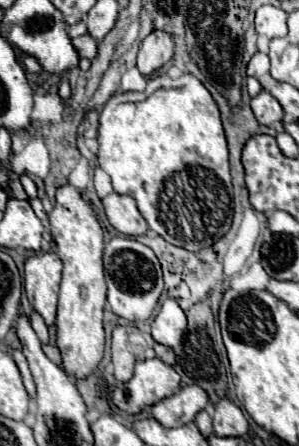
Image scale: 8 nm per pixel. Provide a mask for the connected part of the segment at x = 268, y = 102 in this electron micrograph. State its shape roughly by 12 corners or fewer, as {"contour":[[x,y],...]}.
{"contour":[[261,91],[251,109],[261,125],[283,119],[283,109],[273,95]]}

